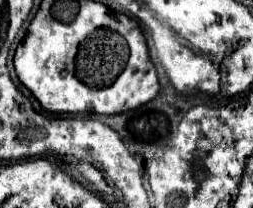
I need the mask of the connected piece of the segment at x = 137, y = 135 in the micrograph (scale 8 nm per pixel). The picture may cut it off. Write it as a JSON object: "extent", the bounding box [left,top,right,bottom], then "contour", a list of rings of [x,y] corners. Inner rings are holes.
{"extent":[105,63,187,147],"contour":[[[157,63],[157,69],[159,69],[159,77],[161,77],[161,89],[159,89],[157,99],[153,99],[151,103],[145,103],[143,107],[139,107],[135,111],[125,111],[125,113],[119,113],[119,115],[109,115],[105,119],[105,123],[109,127],[113,127],[129,147],[131,145],[139,145],[139,147],[143,147],[143,145],[155,145],[157,141],[163,143],[163,145],[171,143],[171,139],[175,137],[179,119],[187,111],[185,99],[175,91],[175,87],[167,79],[165,71],[163,71],[163,67],[159,63]]]}

